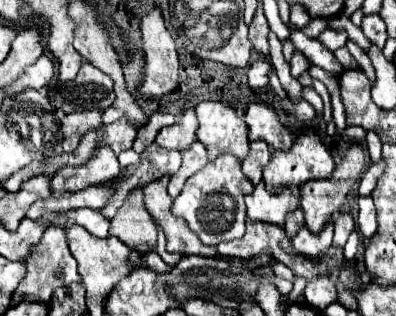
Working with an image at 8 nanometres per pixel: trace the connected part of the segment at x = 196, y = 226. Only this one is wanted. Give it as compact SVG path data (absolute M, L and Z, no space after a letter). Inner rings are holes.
M225 154L217 160L205 164L199 172L195 172L183 186L181 194L173 200L173 216L181 216L187 220L189 228L209 246L217 246L217 240L223 238L239 238L243 220L243 196L253 190L251 182L241 172L241 164L235 156ZM233 208L233 210L231 210ZM237 212L237 216L235 216Z

